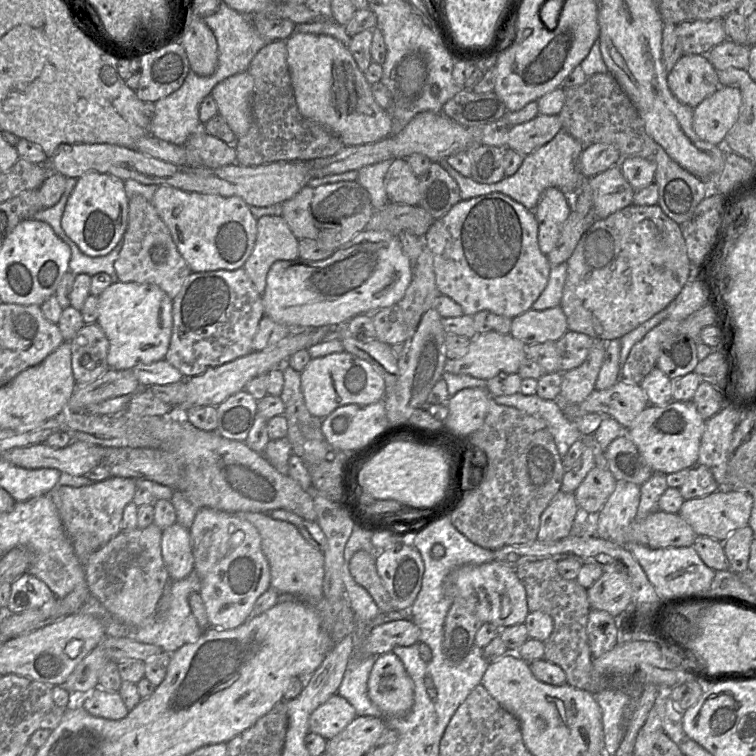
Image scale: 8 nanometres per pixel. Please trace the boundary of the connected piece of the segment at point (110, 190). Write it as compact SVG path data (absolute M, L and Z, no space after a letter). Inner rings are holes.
M99 172L86 173L77 179L68 198L61 226L84 254L105 256L123 239L128 224L128 202L123 180Z

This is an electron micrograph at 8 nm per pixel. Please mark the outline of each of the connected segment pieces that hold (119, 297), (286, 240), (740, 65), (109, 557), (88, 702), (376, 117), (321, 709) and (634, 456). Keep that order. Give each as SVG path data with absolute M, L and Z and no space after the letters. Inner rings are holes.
M114 282L98 296L97 324L109 341L107 363L110 369L122 371L138 364L151 364L163 360L169 349L172 335L173 300L155 284Z
M265 215L257 219L257 237L243 268L256 291L262 296L266 277L276 261L299 258L299 240L281 215Z
M727 38L722 43L714 46L707 54L701 55L706 55L717 71L725 70L729 67L747 70L749 66L749 49L750 46L737 44Z
M155 524L121 531L97 549L85 564L85 581L91 596L115 618L131 627L142 627L156 616L156 607L170 576L161 548L162 530Z
M99 686L84 695L80 705L92 716L108 720L121 720L130 712L118 691L105 691Z
M295 32L286 39L287 65L299 112L328 129L345 146L374 143L392 133L389 113L375 101L367 81L348 47L323 34Z
M335 694L313 711L309 719L309 729L328 740L343 731L356 716L352 704Z
M626 434L614 439L604 451L604 456L608 462L608 469L616 481L626 481L641 486L654 474Z

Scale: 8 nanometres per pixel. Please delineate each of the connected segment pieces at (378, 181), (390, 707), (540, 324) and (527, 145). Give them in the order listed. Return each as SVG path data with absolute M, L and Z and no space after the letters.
M392 160L382 161L373 165L365 166L356 170L332 174L323 177L314 177L307 183L310 187L317 187L324 184L340 181L357 181L369 193L373 208L381 210L387 205L388 195L385 189L385 176Z
M393 651L377 657L368 679L368 695L385 715L403 717L411 711L414 682Z
M560 306L545 310L530 309L512 319L510 335L526 346L558 341L568 331L566 316Z
M538 114L525 123L510 127L506 147L526 156L552 140L561 129L559 114Z

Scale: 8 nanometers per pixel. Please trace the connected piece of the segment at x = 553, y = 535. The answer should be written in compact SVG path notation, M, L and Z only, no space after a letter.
M560 490L541 514L537 540L557 541L570 535L579 509L575 494Z

